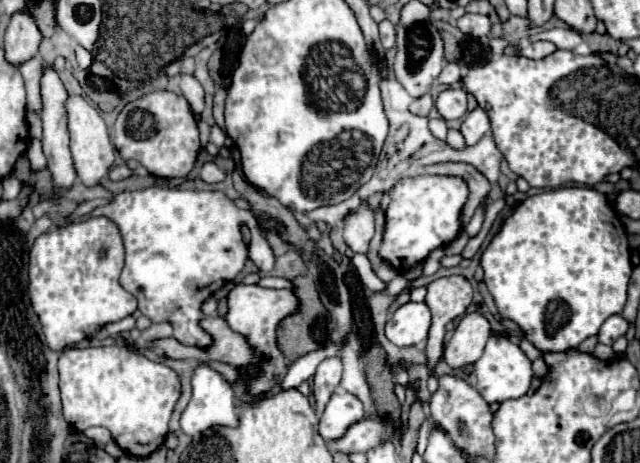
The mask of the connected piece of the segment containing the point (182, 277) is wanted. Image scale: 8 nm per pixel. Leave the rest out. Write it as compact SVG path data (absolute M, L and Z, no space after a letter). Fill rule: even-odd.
M164 187L122 191L114 195L106 205L96 207L90 215L104 215L118 225L126 247L120 285L138 299L138 309L142 311L142 315L146 315L152 323L170 323L174 331L172 337L184 345L194 345L200 349L208 349L212 345L212 337L200 327L200 321L204 319L200 307L210 295L214 295L214 291L224 287L224 283L232 281L244 269L246 259L252 259L260 271L270 271L274 267L274 253L260 233L254 215L250 215L250 211L238 209L222 191ZM242 225L250 229L250 245L242 241Z

